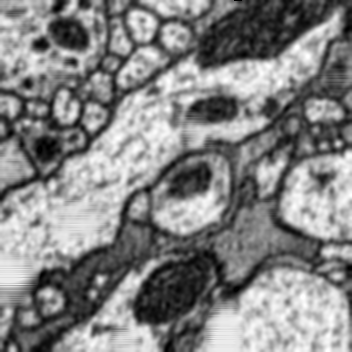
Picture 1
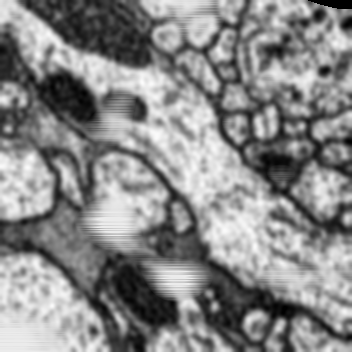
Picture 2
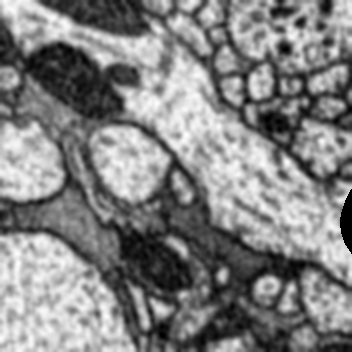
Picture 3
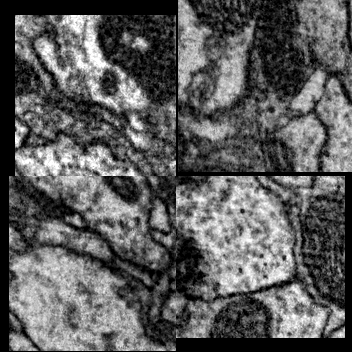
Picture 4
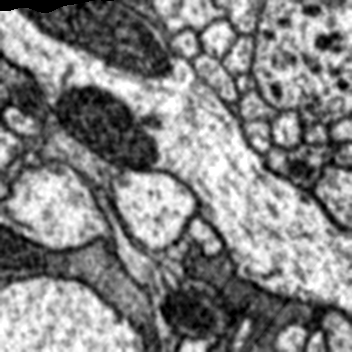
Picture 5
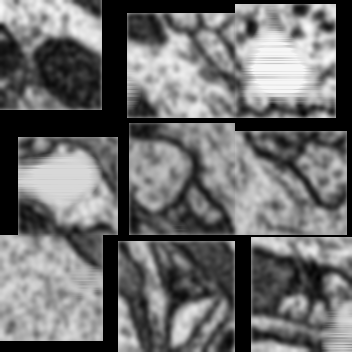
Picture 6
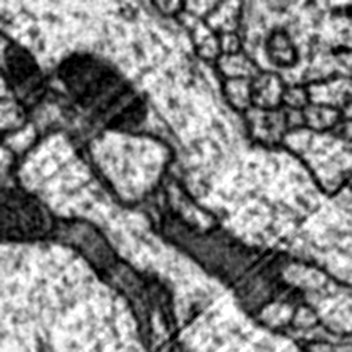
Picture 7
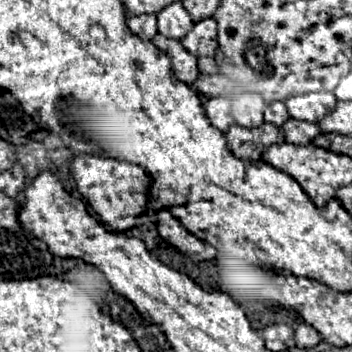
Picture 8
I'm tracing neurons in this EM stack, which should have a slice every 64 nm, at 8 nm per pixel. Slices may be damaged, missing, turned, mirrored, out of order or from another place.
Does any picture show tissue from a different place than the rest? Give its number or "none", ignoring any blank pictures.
4

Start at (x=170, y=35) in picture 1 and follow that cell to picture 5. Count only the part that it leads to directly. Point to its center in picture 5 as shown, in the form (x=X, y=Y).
(x=187, y=43)

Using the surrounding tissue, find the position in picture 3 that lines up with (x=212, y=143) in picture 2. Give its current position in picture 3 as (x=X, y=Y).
(x=212, y=107)

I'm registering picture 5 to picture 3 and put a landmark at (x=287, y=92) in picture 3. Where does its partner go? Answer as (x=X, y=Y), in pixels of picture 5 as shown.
(x=316, y=139)

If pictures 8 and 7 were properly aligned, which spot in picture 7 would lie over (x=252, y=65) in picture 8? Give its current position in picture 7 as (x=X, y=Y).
(x=271, y=46)

